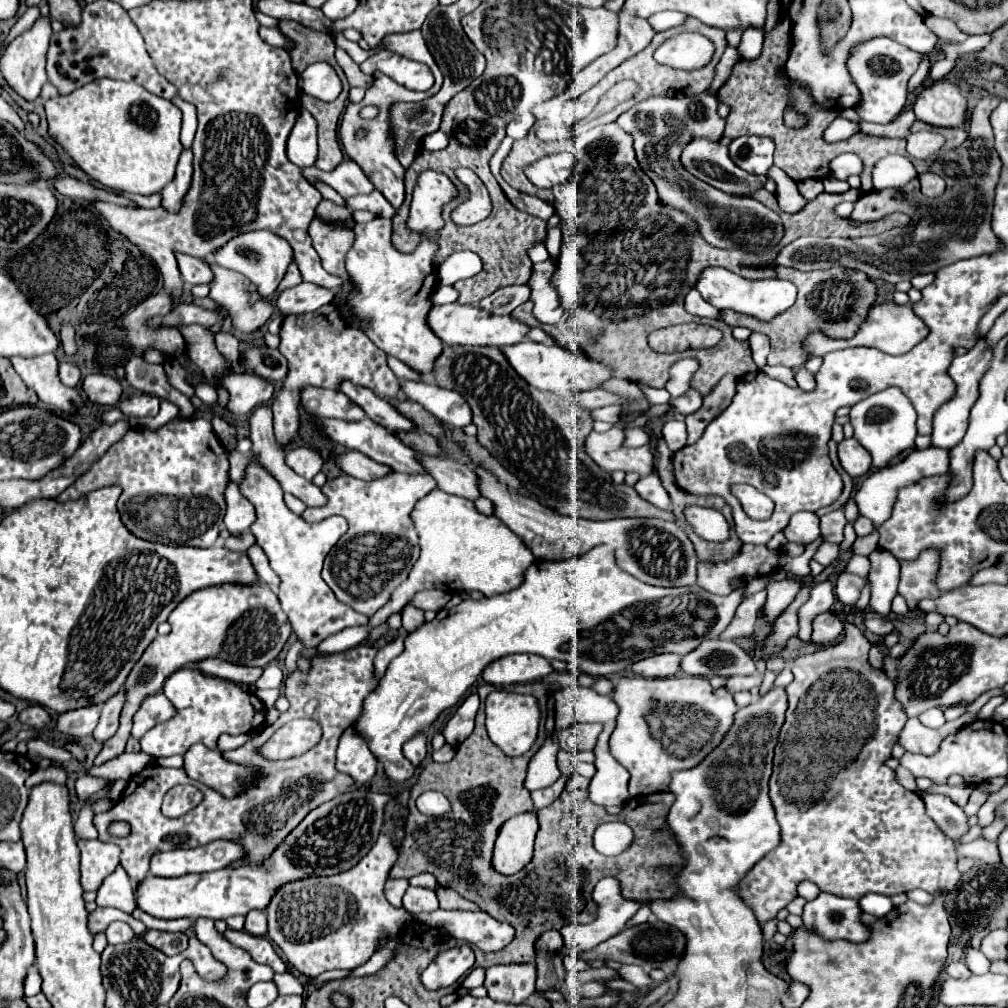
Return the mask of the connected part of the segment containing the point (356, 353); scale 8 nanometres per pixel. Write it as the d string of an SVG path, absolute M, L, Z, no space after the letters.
M300 314L286 316L280 328L280 352L288 360L288 378L282 390L272 400L274 412L274 432L280 446L286 446L298 432L298 406L300 406L300 388L302 386L320 386L320 388L338 388L338 384L346 378L352 384L372 388L380 398L392 400L396 398L400 386L398 378L386 364L386 352L376 348L372 340L368 340L360 330L348 328L344 318L336 322L336 328L320 314Z

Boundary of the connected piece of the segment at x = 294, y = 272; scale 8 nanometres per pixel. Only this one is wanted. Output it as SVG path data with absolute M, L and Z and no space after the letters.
M290 266L288 272L286 272L286 276L284 276L284 280L276 288L276 294L282 294L284 290L288 290L292 286L298 286L300 282L302 282L302 278L300 278L300 272L298 272L298 266Z

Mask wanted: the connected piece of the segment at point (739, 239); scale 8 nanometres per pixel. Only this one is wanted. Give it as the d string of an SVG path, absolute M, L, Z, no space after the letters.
M710 90L700 92L696 98L650 96L622 114L616 124L634 138L634 150L640 168L644 168L644 172L648 172L648 176L656 182L662 202L694 216L694 220L700 224L700 234L704 240L718 248L740 248L756 254L768 252L778 246L782 238L782 224L776 212L752 198L724 194L710 184L696 180L680 166L680 148L688 144L688 140L696 136L720 140L724 120L718 116L716 108L718 102Z

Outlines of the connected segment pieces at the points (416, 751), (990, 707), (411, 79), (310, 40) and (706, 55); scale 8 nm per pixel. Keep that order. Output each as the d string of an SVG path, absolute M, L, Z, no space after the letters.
M426 730L424 732L420 732L420 734L416 734L414 738L410 738L406 744L404 744L404 756L414 764L414 766L420 766L422 764L422 760L426 758L426 744L428 744L428 740L426 740Z
M1003 696L992 697L979 712L979 719L989 720L994 713L994 710L1002 704L1007 698Z
M382 52L372 58L368 58L364 64L360 64L364 74L372 72L384 72L394 82L408 90L428 90L434 84L434 76L426 64L408 60L394 52Z
M280 20L278 30L292 42L292 48L288 48L288 54L292 58L292 68L298 74L304 72L306 66L314 62L328 62L334 68L338 66L334 58L336 44L330 32L316 32L292 20Z
M682 33L666 40L656 50L654 58L672 68L696 70L710 62L714 44L699 33Z

